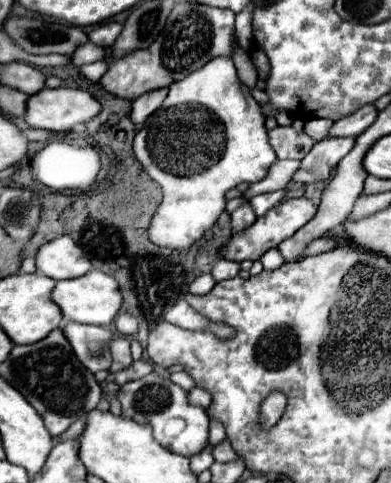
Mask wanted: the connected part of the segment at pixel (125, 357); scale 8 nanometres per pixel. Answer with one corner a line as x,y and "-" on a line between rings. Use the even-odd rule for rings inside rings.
115,338
109,346
111,350
111,356
113,356
113,364
111,364
111,370
109,372
117,372
117,370
123,370
127,368
133,360
131,360
131,352
129,352
129,338

